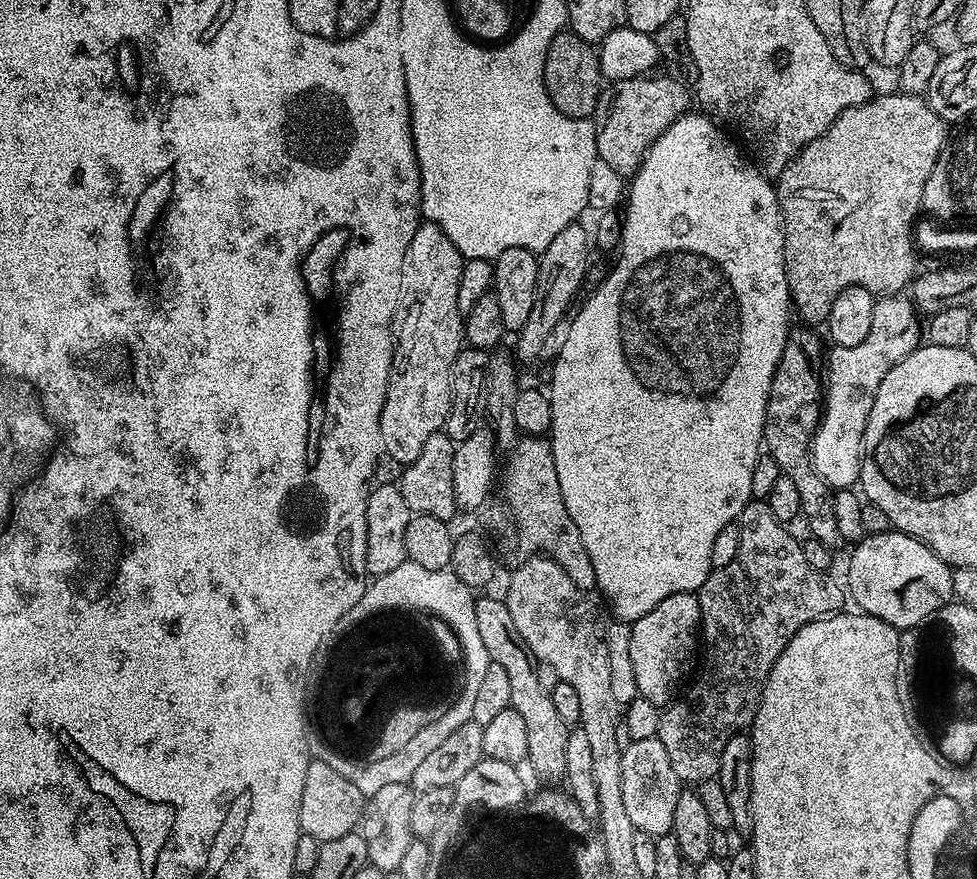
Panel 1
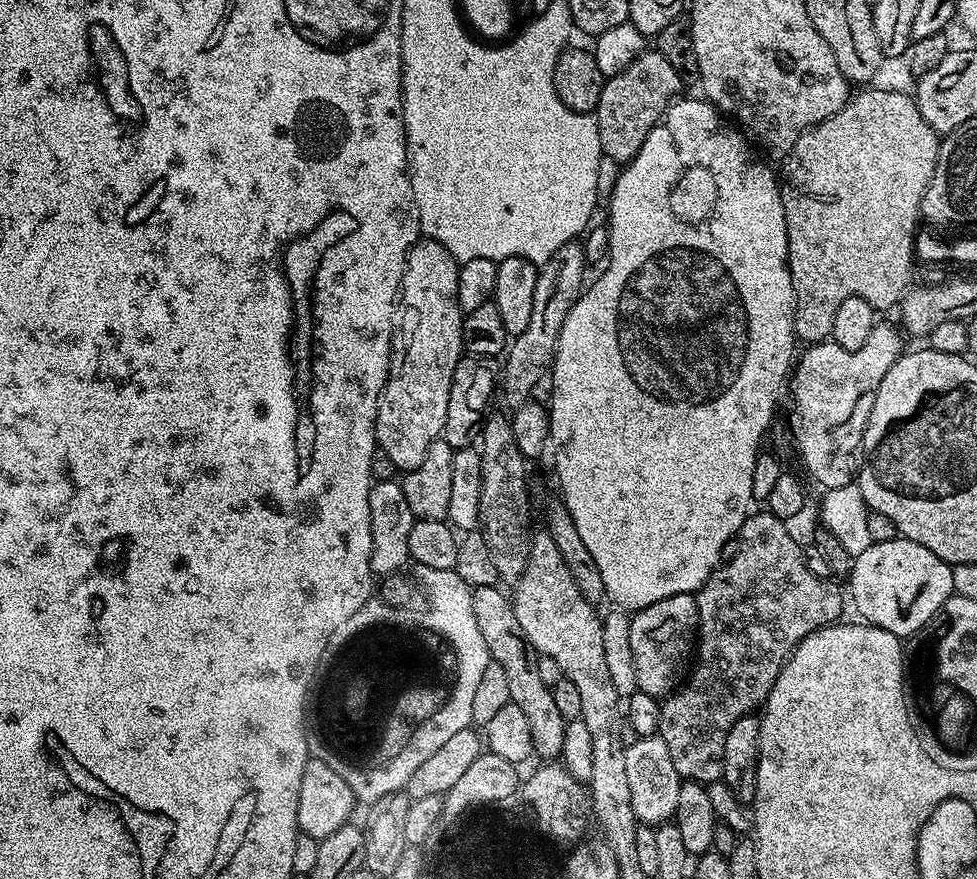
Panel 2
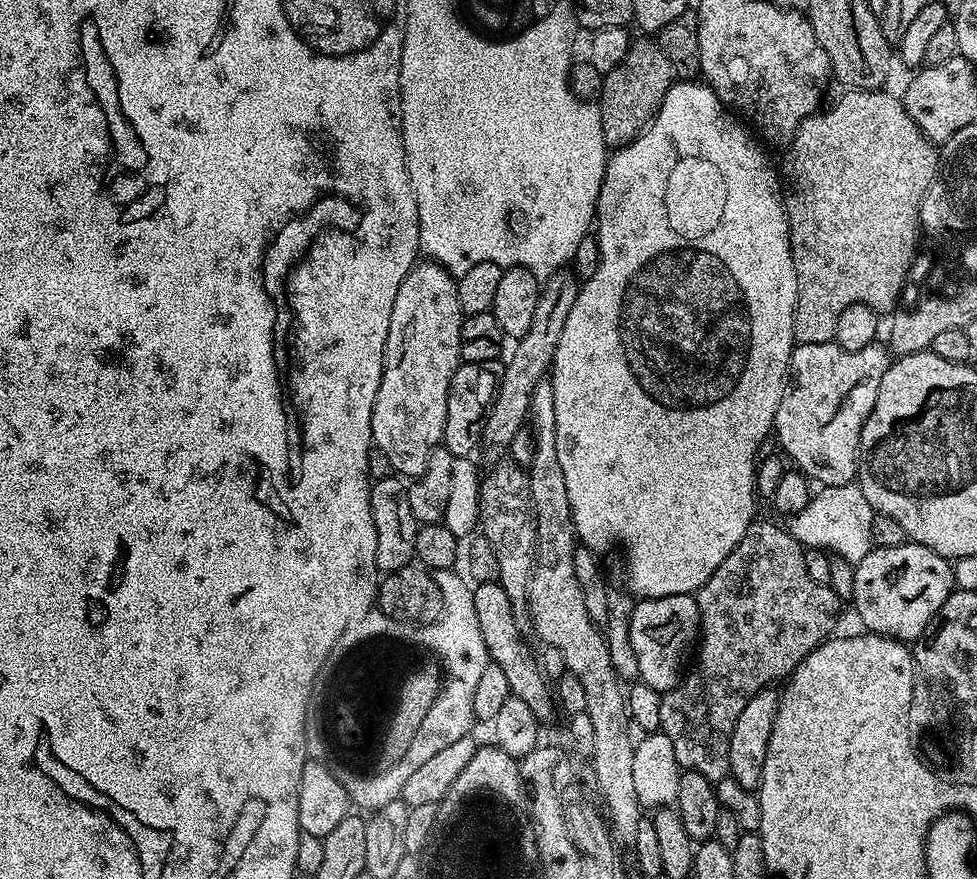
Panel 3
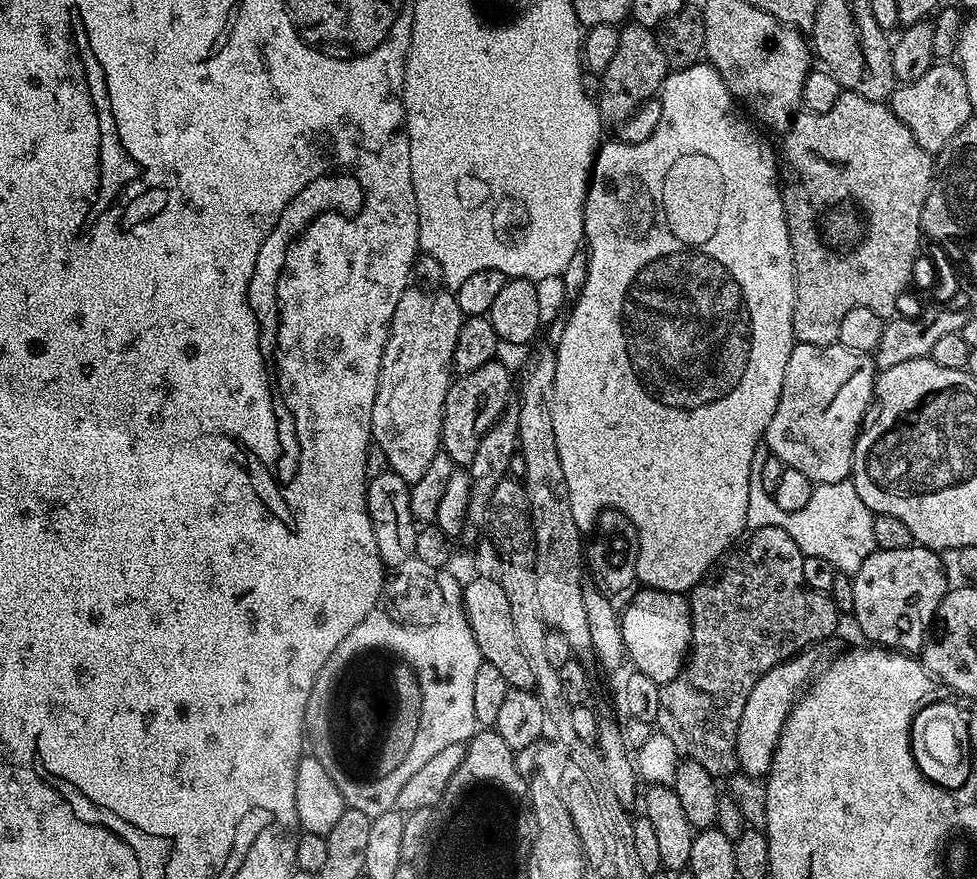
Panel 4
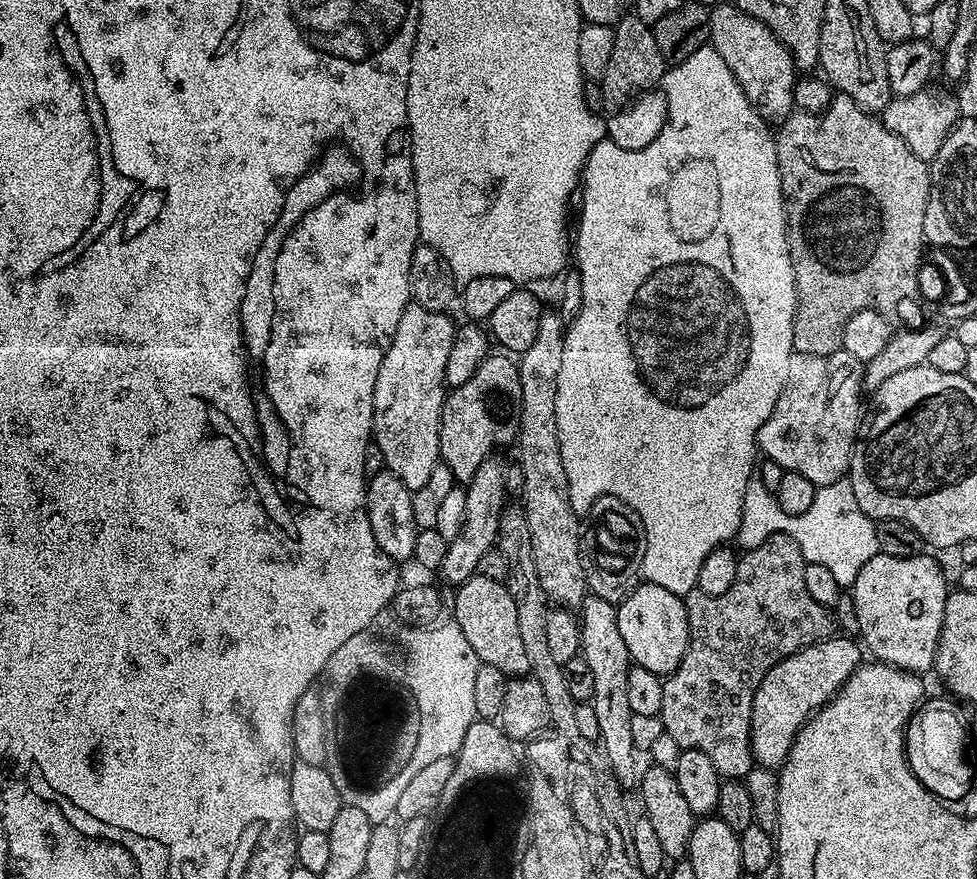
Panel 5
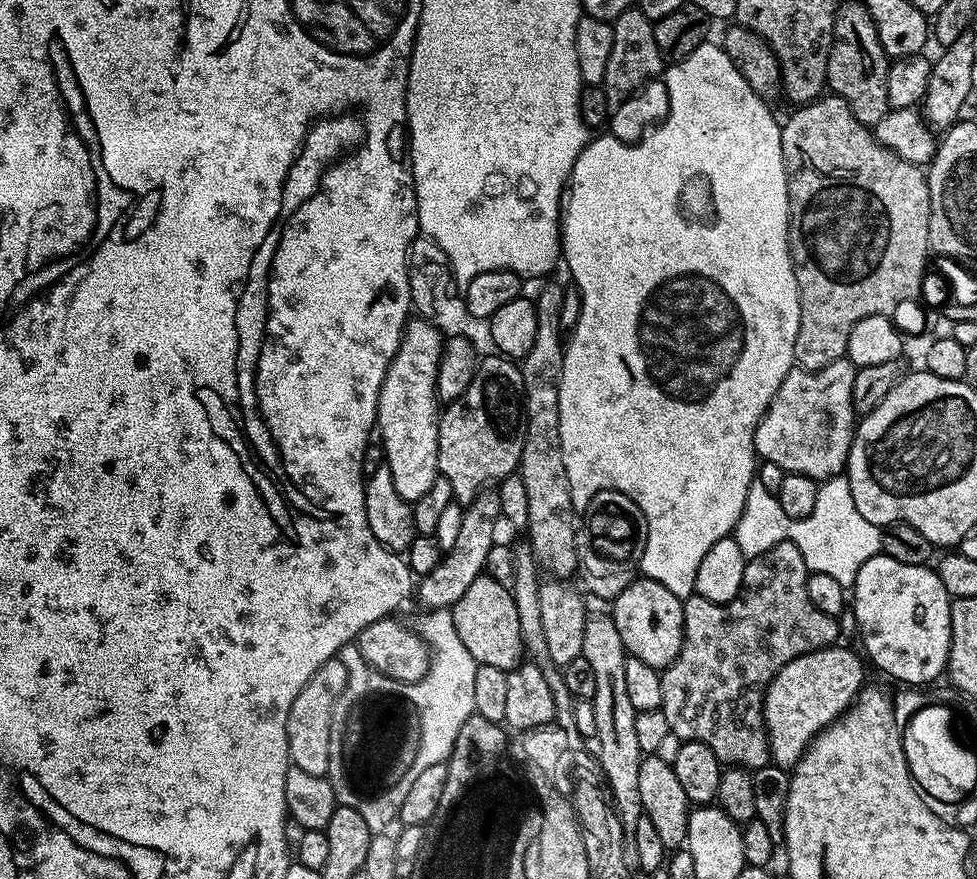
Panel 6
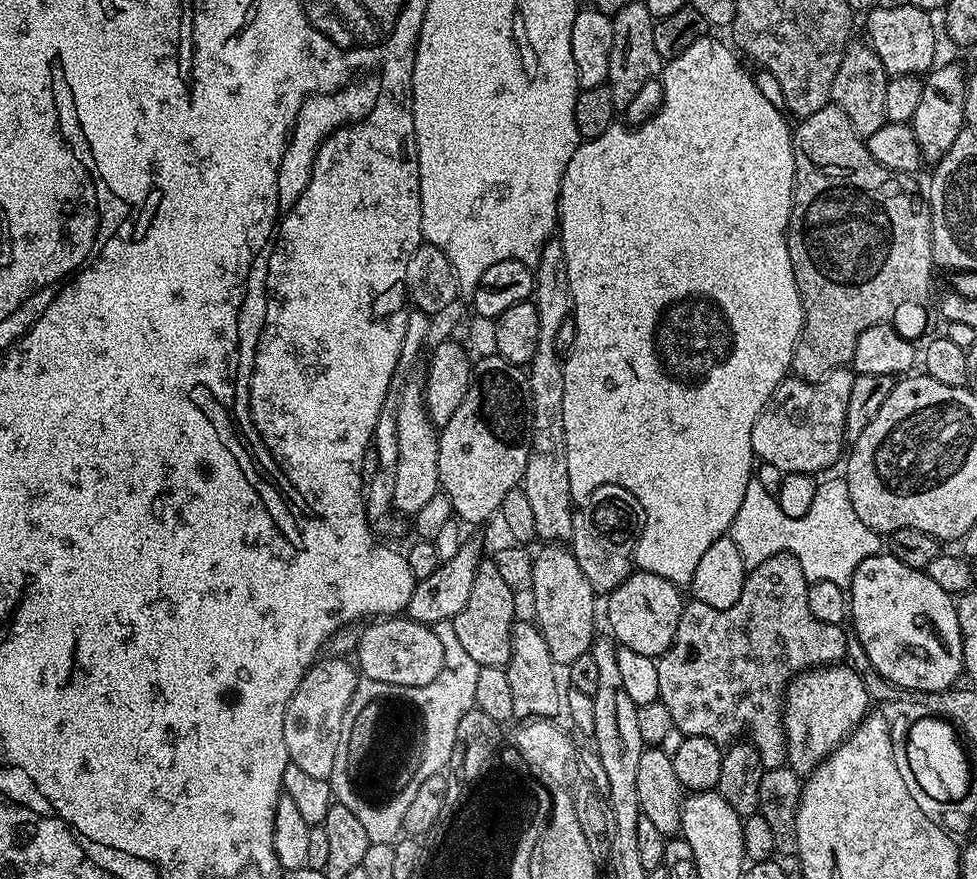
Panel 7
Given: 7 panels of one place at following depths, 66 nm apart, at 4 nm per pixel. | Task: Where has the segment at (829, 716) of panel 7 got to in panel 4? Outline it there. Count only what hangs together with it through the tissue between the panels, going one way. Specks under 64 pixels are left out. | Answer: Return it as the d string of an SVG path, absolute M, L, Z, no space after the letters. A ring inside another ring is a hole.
M824 646L805 648L796 656L766 670L766 674L754 682L754 690L750 690L750 698L746 698L746 706L742 706L742 719L738 721L736 766L739 771L757 778L767 777L790 710L796 705L797 699L804 695L808 685L824 671L829 660L830 655Z

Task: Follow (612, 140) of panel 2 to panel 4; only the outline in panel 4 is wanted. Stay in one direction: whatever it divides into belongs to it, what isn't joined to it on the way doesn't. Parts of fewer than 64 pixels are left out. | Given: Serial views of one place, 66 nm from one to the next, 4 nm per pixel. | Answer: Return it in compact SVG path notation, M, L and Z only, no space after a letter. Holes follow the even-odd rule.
M628 22L620 28L618 50L614 50L614 58L610 66L599 77L601 82L598 107L601 121L605 125L620 124L628 120L636 112L639 104L659 93L664 79L669 74L666 54L662 54L662 46L658 46L655 31L635 22Z

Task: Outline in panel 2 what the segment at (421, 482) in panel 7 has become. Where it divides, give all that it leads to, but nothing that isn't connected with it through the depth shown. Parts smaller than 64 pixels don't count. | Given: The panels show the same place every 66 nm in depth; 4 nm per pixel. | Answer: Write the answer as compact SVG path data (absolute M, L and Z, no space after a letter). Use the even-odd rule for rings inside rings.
M421 238L416 241L415 246L408 252L406 266L404 267L404 277L400 283L400 294L398 297L398 315L392 333L392 357L388 367L388 381L380 395L380 405L376 411L376 443L379 451L388 455L388 460L394 467L400 468L401 473L413 472L418 466L422 466L422 458L426 458L426 450L430 450L430 442L441 439L444 423L446 422L446 406L450 406L450 382L454 378L454 366L458 366L464 346L462 338L462 326L464 325L464 316L458 306L458 274L460 273L460 264L446 250L444 246L436 240Z

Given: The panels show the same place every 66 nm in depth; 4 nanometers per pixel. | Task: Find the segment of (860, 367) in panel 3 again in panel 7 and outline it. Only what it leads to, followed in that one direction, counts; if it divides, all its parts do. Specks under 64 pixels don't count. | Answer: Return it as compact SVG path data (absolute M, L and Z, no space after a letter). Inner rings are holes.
M839 368L815 383L785 378L768 399L764 413L754 422L753 453L763 463L778 466L778 470L785 474L820 474L823 468L830 467L839 458L840 451L842 456L846 448L846 402L850 402L852 377L853 373L848 368Z

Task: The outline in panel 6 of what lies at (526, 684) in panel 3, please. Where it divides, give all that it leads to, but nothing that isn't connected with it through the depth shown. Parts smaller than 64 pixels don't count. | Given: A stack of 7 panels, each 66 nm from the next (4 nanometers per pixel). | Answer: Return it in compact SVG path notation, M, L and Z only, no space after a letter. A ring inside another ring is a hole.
M480 575L467 587L461 600L450 611L454 618L454 630L458 630L458 638L462 638L466 650L470 650L470 658L474 658L477 664L498 666L509 673L525 663L523 634L511 587L496 582L490 575Z

